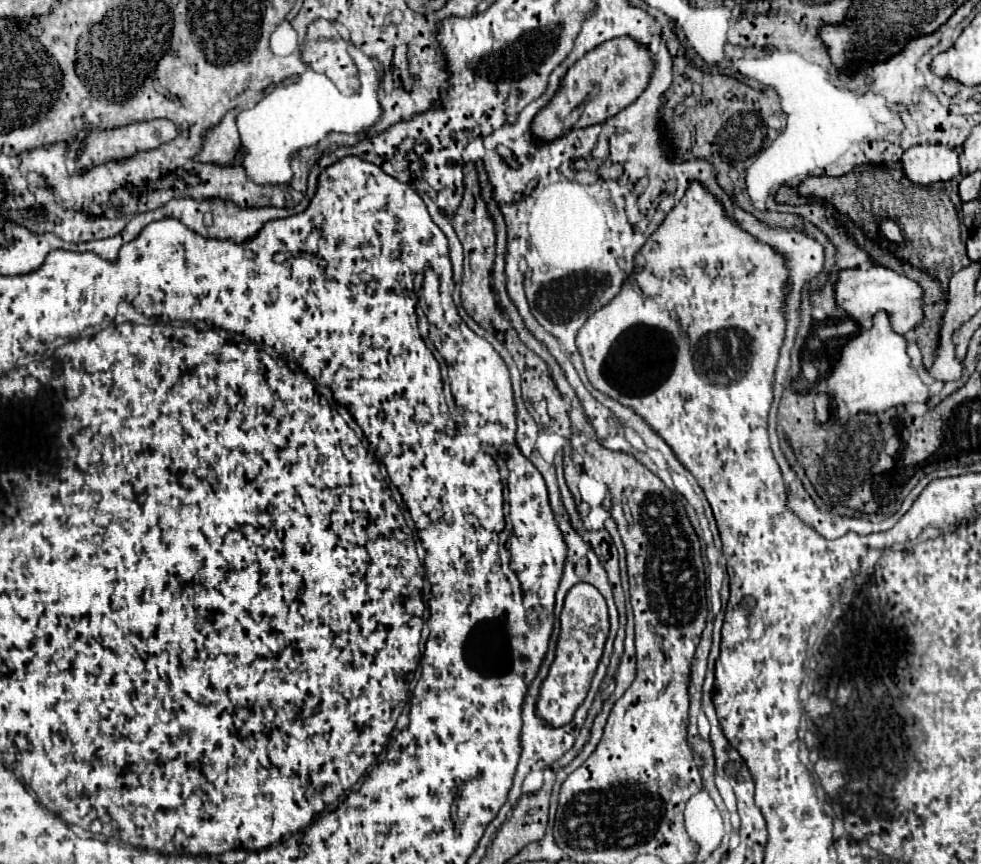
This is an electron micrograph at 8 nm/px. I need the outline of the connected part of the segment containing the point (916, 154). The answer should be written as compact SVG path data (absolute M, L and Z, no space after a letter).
M918 145L902 155L904 173L910 181L930 185L960 175L958 151L942 145Z

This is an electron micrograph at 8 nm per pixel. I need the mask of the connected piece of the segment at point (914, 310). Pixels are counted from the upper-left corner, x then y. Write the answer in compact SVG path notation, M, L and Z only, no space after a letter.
M882 265L844 269L838 275L838 283L836 283L836 303L838 303L838 307L842 307L862 329L870 329L872 327L872 317L878 311L886 311L886 313L890 313L892 329L896 333L900 333L900 335L910 333L924 319L922 297L924 297L924 291L914 279L910 279L906 275L900 275L900 273L896 273L888 267L882 267Z

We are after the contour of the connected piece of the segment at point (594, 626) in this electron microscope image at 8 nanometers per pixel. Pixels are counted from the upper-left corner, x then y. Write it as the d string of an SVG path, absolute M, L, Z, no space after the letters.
M576 583L566 599L560 613L560 635L556 645L556 657L550 665L548 677L542 681L540 697L536 703L538 719L546 719L550 727L564 727L572 721L576 709L586 699L590 681L602 657L602 649L608 637L608 611L606 601L596 587L590 583Z

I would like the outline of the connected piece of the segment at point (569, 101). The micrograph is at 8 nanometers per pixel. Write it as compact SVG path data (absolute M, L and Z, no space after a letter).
M614 37L598 45L568 69L558 95L536 115L532 133L538 139L552 141L566 135L570 129L604 123L638 99L638 95L648 87L652 71L654 59L650 49L640 45L634 37Z

